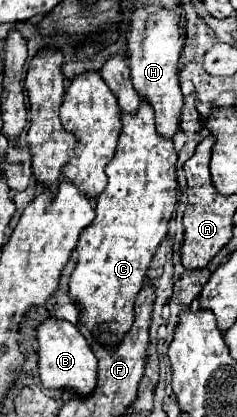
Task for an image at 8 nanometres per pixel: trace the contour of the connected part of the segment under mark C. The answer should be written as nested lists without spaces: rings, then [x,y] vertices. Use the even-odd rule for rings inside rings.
[[[141,101],[141,107],[135,115],[121,115],[123,131],[119,137],[119,145],[115,151],[115,157],[107,163],[105,173],[109,177],[109,183],[105,191],[95,199],[95,219],[93,223],[81,233],[77,243],[77,267],[69,279],[69,297],[73,303],[81,307],[79,323],[87,327],[91,335],[99,335],[99,341],[105,347],[115,347],[127,329],[133,325],[133,303],[137,293],[141,291],[149,263],[161,245],[161,241],[167,237],[169,221],[175,213],[177,203],[177,175],[175,175],[175,163],[177,153],[173,149],[173,141],[159,139],[159,133],[155,131],[155,115],[151,111],[151,105],[147,101]]]

